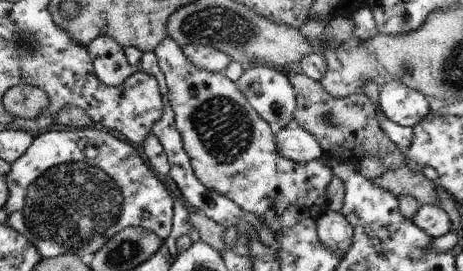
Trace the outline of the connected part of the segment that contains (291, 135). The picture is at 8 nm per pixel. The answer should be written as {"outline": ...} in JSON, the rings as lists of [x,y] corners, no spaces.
{"outline":[[[296,121],[280,129],[275,135],[278,152],[284,158],[305,163],[322,157],[323,148],[316,136],[312,132],[307,133],[305,128],[299,127]]]}

